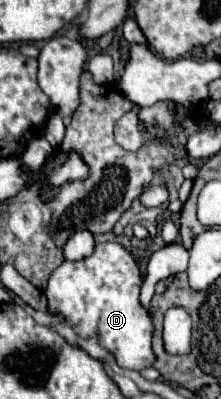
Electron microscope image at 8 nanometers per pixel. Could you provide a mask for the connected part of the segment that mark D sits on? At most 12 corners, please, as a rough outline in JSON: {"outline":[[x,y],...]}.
{"outline":[[98,243],[48,279],[48,313],[120,367],[152,367],[140,267]]}

